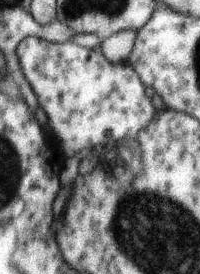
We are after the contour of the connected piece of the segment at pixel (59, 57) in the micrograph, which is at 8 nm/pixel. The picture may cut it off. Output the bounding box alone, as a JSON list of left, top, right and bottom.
[16,36,163,156]

